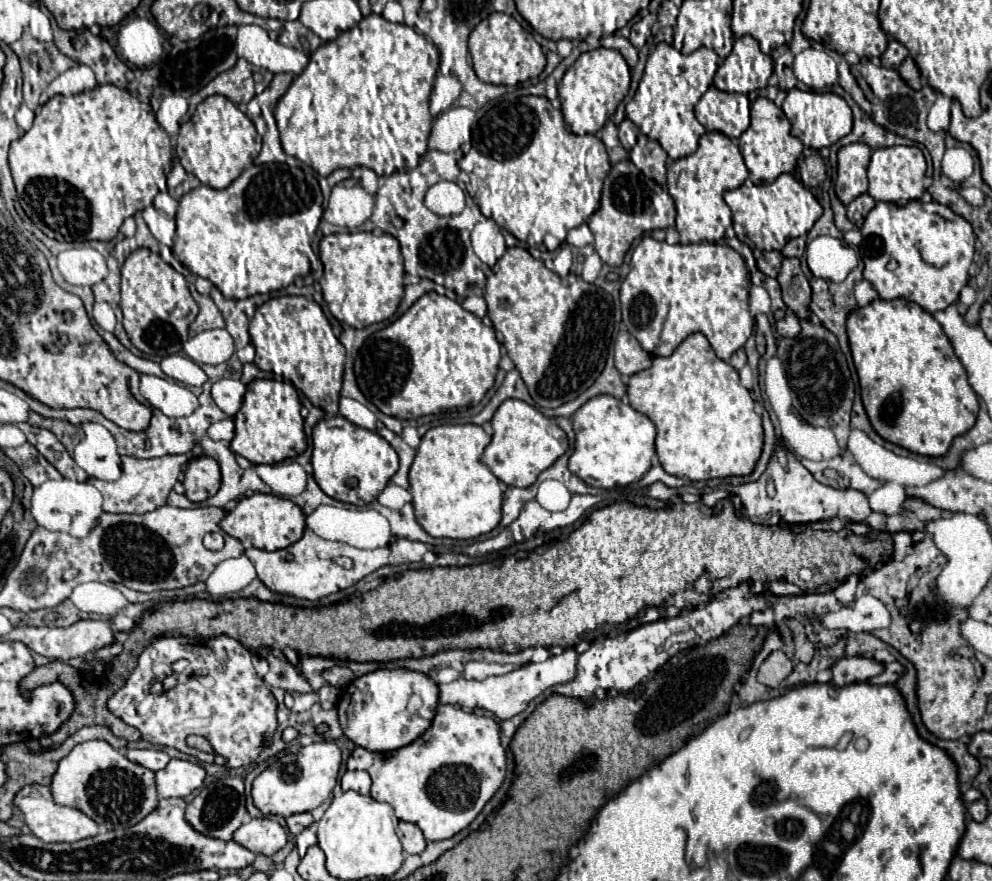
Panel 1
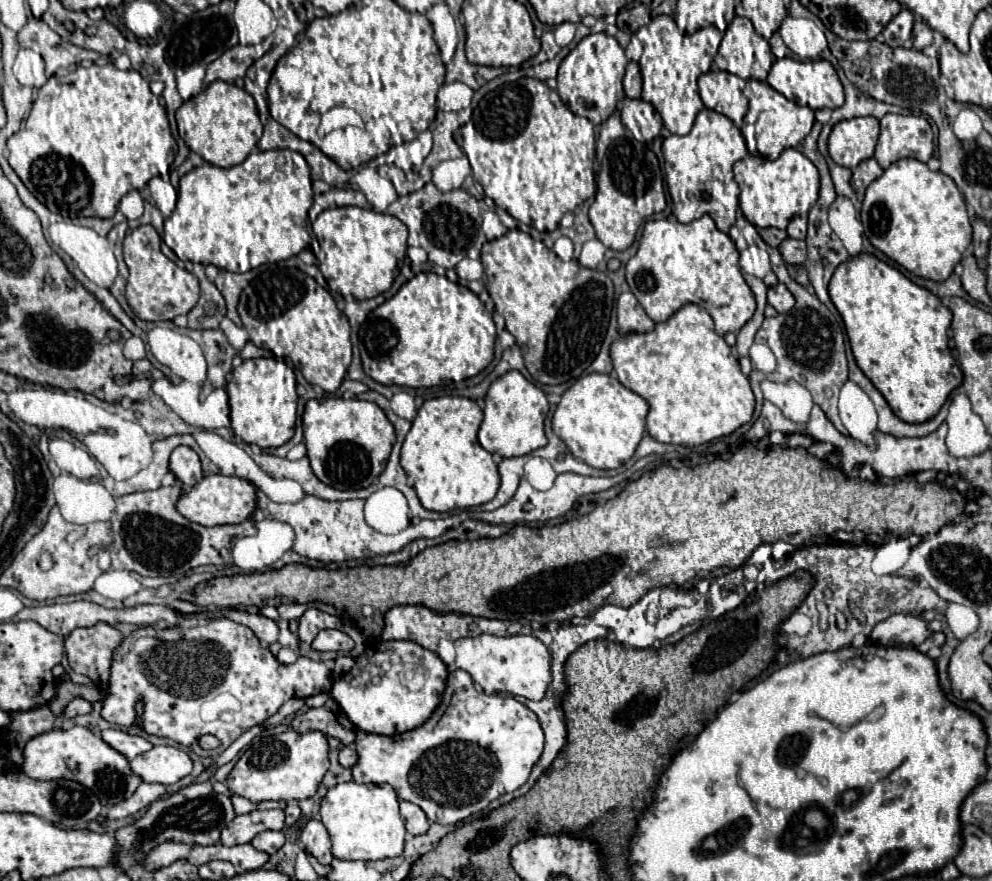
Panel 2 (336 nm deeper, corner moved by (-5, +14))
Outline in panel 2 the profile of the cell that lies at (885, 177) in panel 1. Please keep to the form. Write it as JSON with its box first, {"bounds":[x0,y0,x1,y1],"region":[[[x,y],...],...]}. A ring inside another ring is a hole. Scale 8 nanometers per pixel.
{"bounds":[875,114,933,168],"region":[[[885,114],[881,118],[881,134],[875,146],[875,158],[881,168],[901,160],[917,158],[927,162],[933,154],[933,130],[923,116]]]}

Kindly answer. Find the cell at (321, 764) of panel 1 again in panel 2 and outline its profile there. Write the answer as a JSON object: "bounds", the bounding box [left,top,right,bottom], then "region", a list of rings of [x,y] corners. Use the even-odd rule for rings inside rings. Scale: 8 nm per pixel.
{"bounds":[225,728,329,804],"region":[[[289,728],[287,732],[275,736],[259,736],[241,754],[225,784],[233,794],[243,796],[255,804],[265,800],[299,802],[303,798],[311,798],[317,792],[317,786],[329,768],[327,752],[327,738],[321,736],[321,732],[299,734]]]}

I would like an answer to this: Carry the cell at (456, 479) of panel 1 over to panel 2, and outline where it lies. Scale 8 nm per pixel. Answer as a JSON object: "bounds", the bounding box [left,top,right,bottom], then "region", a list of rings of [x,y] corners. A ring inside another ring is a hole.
{"bounds":[401,396,497,512],"region":[[[463,396],[431,398],[419,408],[401,448],[401,466],[423,502],[423,508],[449,512],[455,508],[485,504],[497,494],[497,464],[477,440],[481,420],[483,410],[475,400]]]}

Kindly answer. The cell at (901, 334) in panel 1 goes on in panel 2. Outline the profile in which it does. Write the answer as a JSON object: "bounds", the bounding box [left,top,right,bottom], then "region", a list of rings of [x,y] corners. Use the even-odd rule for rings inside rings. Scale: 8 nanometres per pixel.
{"bounds":[829,254,961,424],"region":[[[857,254],[847,262],[841,262],[831,276],[829,296],[837,312],[845,322],[849,344],[859,368],[883,394],[891,410],[905,422],[917,424],[933,418],[943,402],[949,398],[951,390],[961,384],[961,370],[949,348],[949,324],[951,312],[941,304],[941,300],[923,286],[911,282],[897,268],[875,258],[873,254]]]}

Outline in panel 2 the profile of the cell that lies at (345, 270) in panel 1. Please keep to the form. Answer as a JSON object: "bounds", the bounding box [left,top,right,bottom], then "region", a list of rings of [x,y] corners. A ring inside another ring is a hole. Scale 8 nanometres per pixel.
{"bounds":[312,206,407,300],"region":[[[357,206],[323,210],[312,224],[312,233],[321,246],[321,253],[316,258],[329,288],[343,296],[353,296],[357,300],[375,298],[377,294],[385,292],[393,284],[395,276],[399,274],[399,268],[405,258],[405,250],[407,250],[407,228],[401,220],[389,214],[379,214],[379,212],[357,208]]]}

